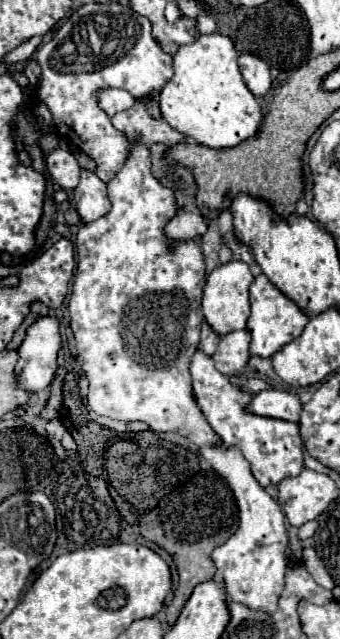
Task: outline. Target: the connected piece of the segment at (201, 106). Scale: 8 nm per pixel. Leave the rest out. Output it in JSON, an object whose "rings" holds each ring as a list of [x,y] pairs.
{"rings":[[[215,32],[199,36],[187,46],[179,46],[173,56],[173,76],[165,82],[159,94],[163,120],[209,148],[233,148],[257,134],[263,114],[261,100],[253,96],[239,72],[237,50],[231,38]]]}

